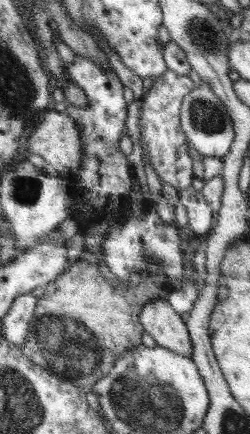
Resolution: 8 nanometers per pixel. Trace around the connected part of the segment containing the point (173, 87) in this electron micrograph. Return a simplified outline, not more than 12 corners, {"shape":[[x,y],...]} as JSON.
{"shape":[[170,69],[139,113],[139,145],[161,183],[180,192],[193,159],[179,107],[194,90]]}

